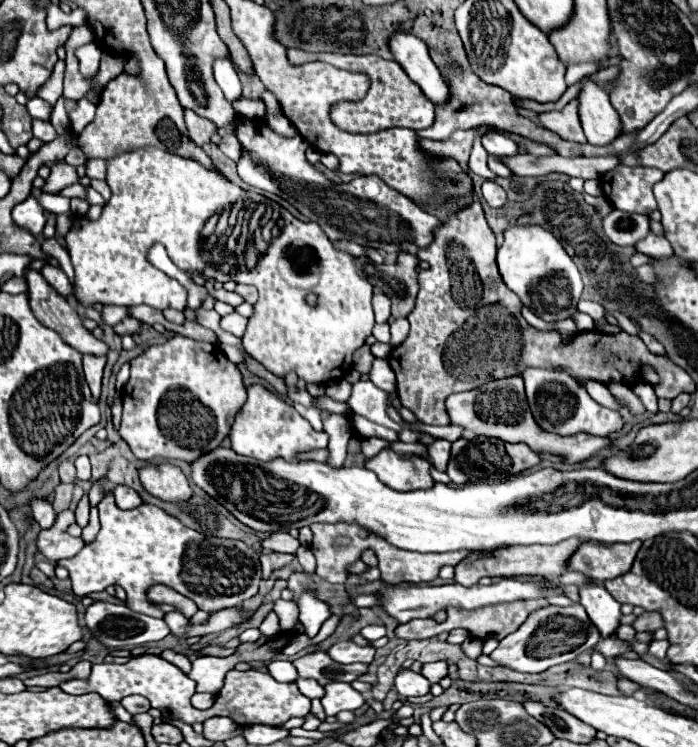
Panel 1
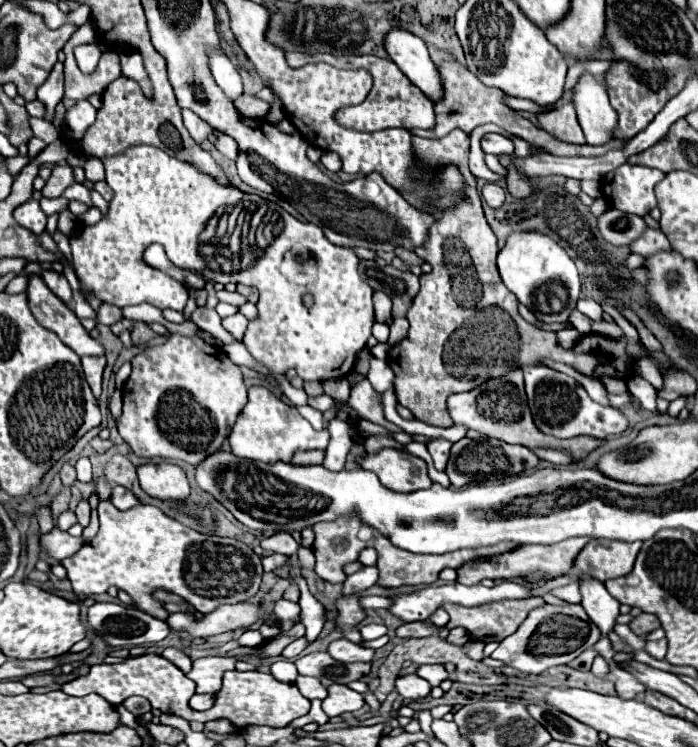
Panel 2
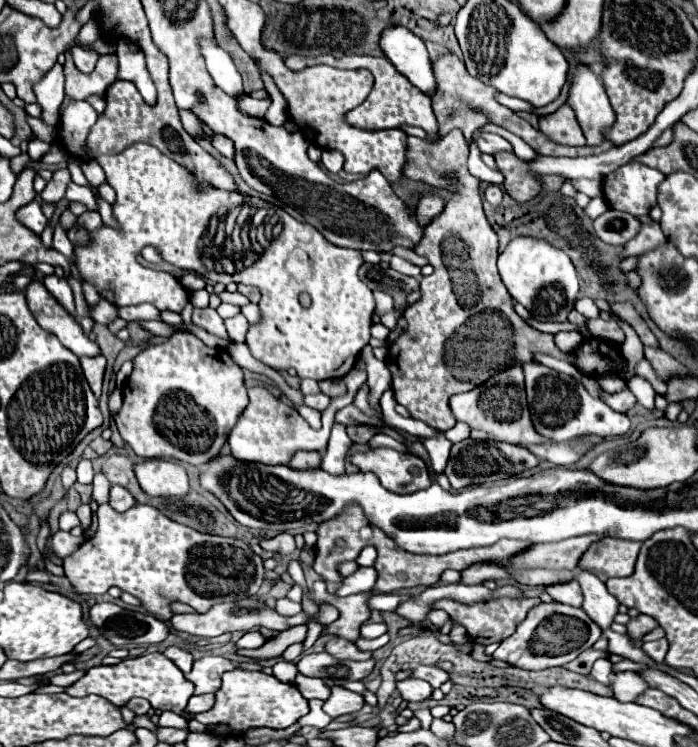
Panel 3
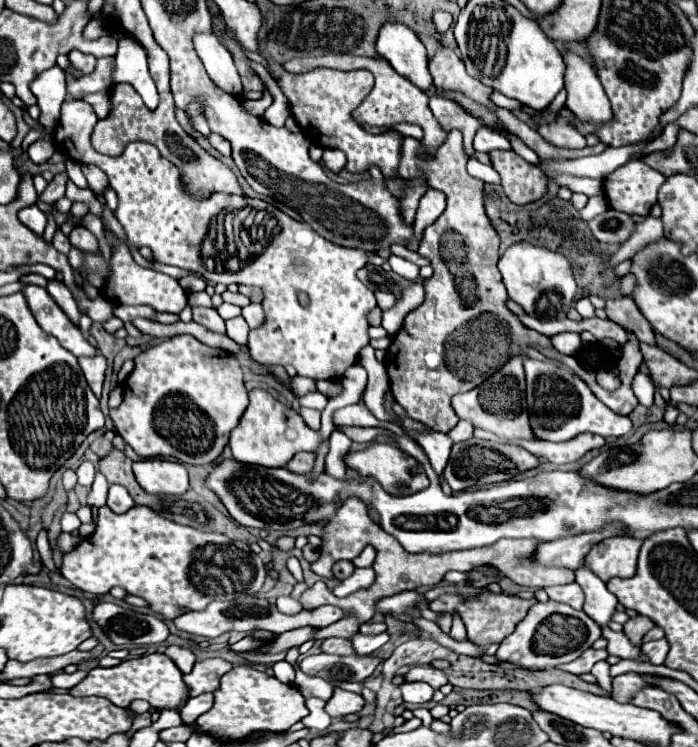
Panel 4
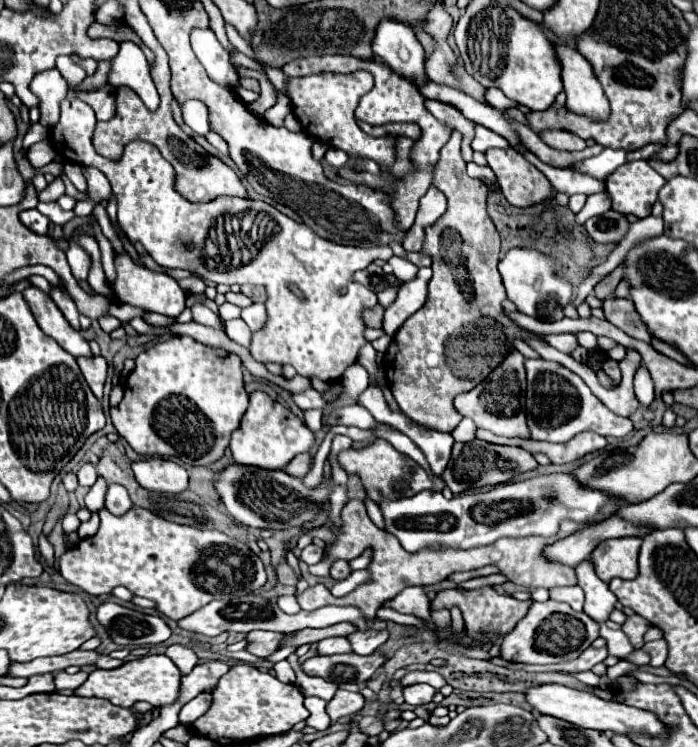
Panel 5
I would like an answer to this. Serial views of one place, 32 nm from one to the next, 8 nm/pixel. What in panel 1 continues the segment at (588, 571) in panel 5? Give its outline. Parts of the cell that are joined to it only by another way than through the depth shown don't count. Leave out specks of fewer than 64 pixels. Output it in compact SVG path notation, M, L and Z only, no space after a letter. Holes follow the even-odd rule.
M590 584L580 588L580 604L586 608L592 624L600 630L602 638L610 638L618 632L622 610L604 586Z

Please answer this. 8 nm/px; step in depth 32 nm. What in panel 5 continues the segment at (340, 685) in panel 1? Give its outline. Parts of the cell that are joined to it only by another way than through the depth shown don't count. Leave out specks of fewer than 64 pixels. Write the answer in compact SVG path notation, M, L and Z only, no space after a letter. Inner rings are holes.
M336 690L334 698L326 704L326 712L332 720L344 718L344 716L352 716L356 712L362 710L364 706L364 696L356 694L356 692L346 692L346 690Z

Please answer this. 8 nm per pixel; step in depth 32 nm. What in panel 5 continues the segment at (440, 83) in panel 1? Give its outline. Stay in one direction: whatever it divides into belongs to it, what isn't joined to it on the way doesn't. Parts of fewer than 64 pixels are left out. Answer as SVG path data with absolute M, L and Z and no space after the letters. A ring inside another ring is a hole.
M382 20L376 28L372 50L400 76L410 78L416 84L426 84L430 80L424 72L424 48L410 26L394 20Z

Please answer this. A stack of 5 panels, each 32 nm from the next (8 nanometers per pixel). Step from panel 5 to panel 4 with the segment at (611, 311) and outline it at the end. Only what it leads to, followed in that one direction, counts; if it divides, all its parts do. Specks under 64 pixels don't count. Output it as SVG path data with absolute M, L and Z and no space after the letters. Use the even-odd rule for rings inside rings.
M630 298L608 300L606 302L606 314L608 314L610 320L614 320L616 324L620 324L622 328L634 330L634 334L638 336L640 342L656 346L654 332L652 332L650 324L644 320L644 316L640 314L640 310L636 308L636 304Z

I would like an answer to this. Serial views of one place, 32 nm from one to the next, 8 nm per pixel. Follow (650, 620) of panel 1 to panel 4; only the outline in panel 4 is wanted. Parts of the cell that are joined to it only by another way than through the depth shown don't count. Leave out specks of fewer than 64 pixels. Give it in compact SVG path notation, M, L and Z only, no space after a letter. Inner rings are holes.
M634 616L634 618L630 618L630 620L626 622L624 632L626 632L626 636L630 638L632 644L640 646L640 644L642 644L642 636L644 636L648 630L652 630L654 626L656 626L656 624L654 624L652 620L648 620L648 616Z

